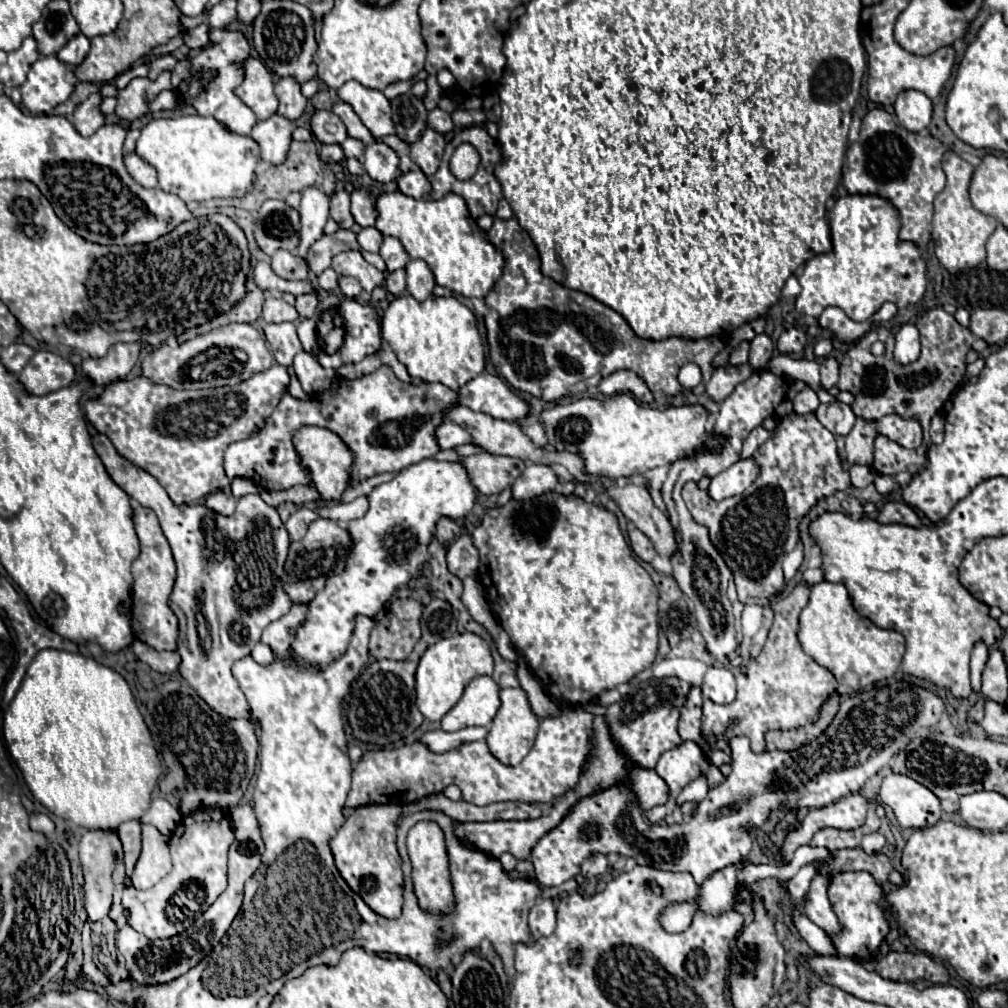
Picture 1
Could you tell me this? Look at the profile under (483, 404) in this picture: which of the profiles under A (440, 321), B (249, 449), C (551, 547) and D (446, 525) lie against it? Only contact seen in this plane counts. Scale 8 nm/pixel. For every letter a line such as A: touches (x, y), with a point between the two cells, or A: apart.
A: touches (470, 379)
B: touches (458, 397)
C: apart
D: apart

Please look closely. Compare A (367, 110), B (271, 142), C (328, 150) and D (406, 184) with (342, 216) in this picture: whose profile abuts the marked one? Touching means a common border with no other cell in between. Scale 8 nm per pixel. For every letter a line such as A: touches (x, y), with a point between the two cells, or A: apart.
A: apart
B: apart
C: apart
D: apart

